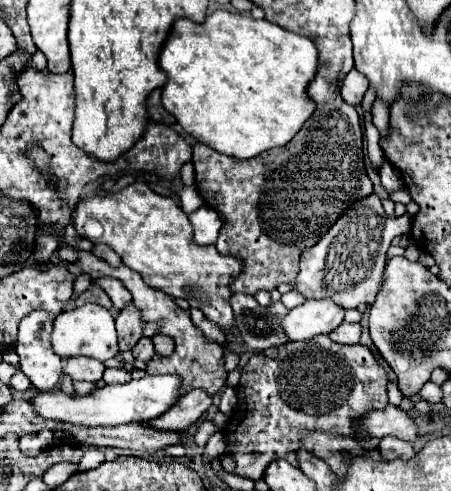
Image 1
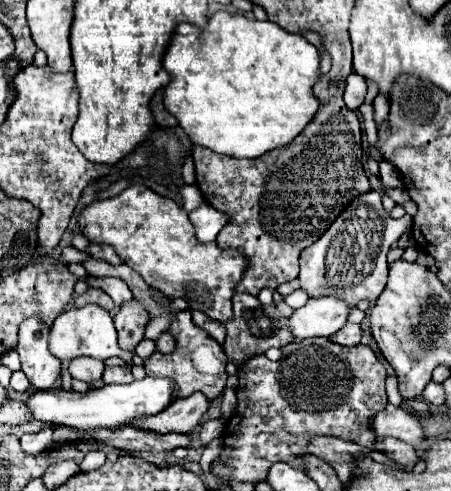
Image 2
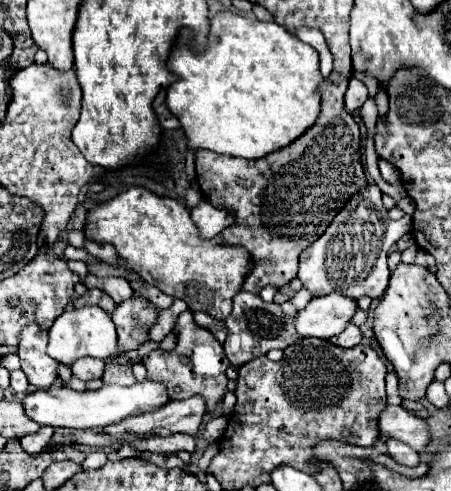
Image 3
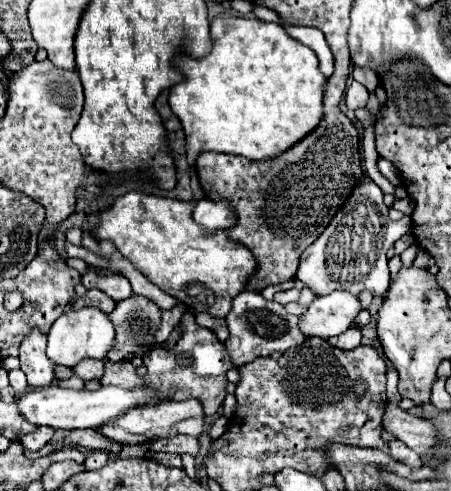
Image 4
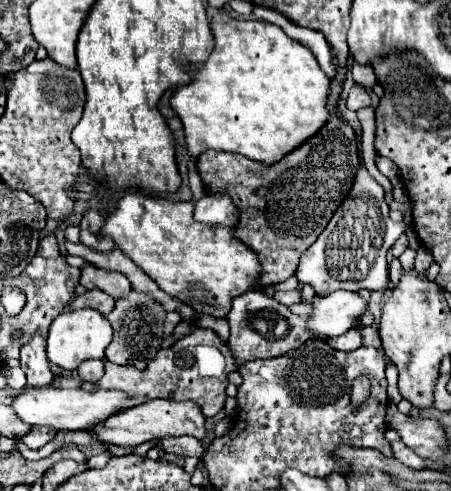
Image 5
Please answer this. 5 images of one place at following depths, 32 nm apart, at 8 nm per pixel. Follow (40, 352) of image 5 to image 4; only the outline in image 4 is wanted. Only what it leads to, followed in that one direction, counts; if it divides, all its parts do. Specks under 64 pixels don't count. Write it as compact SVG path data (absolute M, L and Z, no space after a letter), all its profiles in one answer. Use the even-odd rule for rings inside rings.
M30 328L20 344L20 362L22 370L28 376L28 384L34 388L50 386L54 382L54 366L46 356L46 334L38 328Z

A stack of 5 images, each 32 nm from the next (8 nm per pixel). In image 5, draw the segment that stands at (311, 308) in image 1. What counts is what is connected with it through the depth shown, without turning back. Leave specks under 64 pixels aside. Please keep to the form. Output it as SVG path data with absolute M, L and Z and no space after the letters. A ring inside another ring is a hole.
M336 290L328 296L316 296L306 328L318 336L332 338L358 324L358 316L366 310L366 302L348 290Z

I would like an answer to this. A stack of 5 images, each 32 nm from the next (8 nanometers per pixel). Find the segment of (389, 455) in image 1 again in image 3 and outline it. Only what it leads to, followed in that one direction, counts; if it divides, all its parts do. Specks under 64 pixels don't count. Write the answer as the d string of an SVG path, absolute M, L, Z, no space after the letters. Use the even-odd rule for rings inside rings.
M388 438L388 440L386 440L386 450L388 450L388 454L390 454L398 464L416 466L416 464L420 462L420 456L418 456L412 448L408 448L408 444L398 442L398 440L394 440L394 438Z

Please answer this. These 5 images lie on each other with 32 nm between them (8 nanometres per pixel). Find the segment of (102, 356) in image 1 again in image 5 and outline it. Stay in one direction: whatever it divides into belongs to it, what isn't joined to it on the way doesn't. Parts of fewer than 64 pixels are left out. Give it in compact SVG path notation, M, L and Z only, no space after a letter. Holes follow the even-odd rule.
M94 308L70 310L62 312L52 324L48 332L48 360L64 370L76 370L76 366L88 358L104 358L104 350L112 342L112 326L104 318L104 314Z

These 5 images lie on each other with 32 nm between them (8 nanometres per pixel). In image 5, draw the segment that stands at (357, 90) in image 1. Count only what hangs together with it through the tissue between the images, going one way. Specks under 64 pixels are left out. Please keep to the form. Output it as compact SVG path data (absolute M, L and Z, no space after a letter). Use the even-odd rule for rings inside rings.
M354 84L346 96L346 106L350 110L360 110L360 108L366 108L370 104L370 96L368 92L360 86L360 84Z

